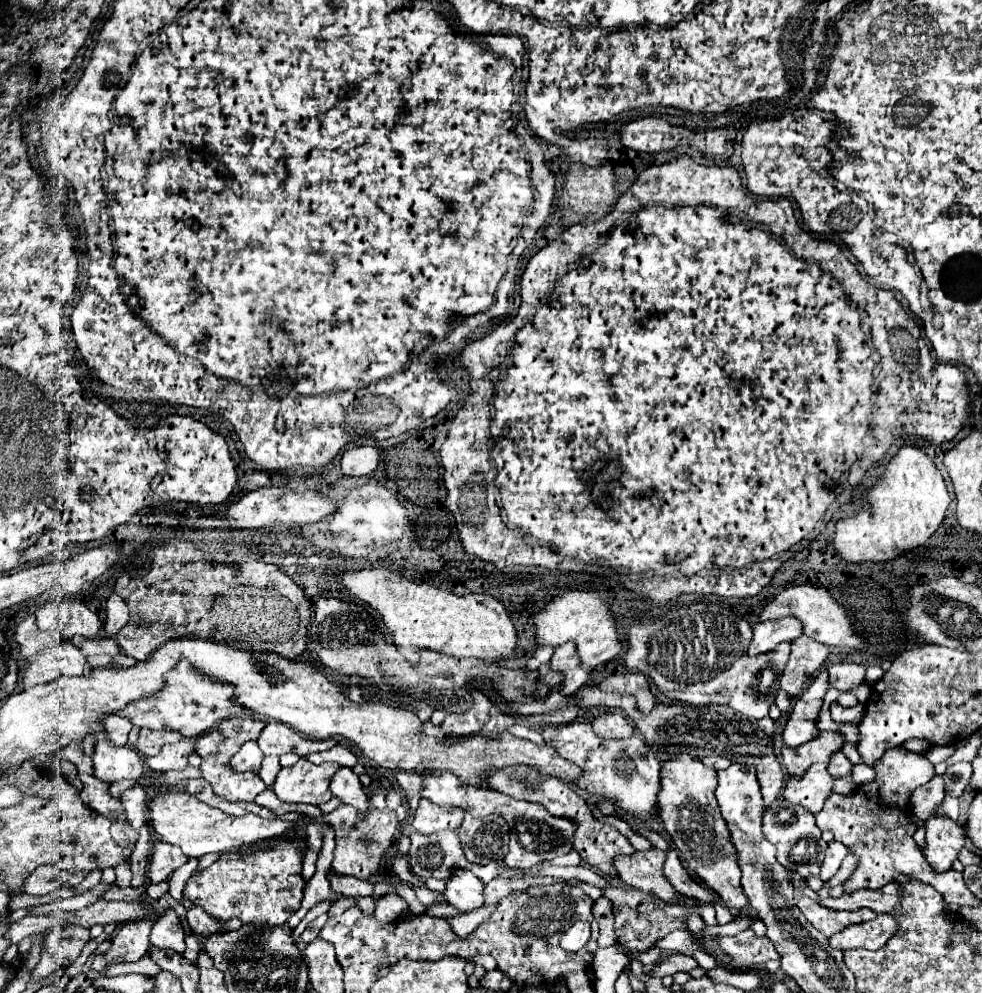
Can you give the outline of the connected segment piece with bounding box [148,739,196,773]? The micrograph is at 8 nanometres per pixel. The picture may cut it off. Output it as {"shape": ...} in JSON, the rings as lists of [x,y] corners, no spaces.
{"shape":[[[184,739],[174,745],[164,745],[162,751],[156,757],[148,757],[148,765],[154,771],[166,773],[170,769],[184,769],[188,765],[190,753],[194,753],[194,742],[190,739]]]}

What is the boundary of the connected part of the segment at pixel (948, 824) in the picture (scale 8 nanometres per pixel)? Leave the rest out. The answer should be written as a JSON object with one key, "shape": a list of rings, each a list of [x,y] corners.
{"shape":[[[930,817],[926,821],[924,855],[936,871],[952,869],[960,849],[966,845],[966,831],[950,817]]]}

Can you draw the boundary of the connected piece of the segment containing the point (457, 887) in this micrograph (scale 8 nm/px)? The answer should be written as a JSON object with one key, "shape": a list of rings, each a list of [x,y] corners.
{"shape":[[[456,869],[456,873],[452,873],[452,877],[446,881],[444,897],[460,911],[474,911],[484,903],[482,889],[484,883],[474,873],[466,869]]]}

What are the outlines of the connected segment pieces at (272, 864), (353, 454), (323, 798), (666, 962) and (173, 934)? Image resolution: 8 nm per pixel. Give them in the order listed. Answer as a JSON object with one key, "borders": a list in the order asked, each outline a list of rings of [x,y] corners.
{"borders":[[[[280,837],[264,847],[246,845],[244,849],[226,851],[208,869],[192,873],[186,881],[184,897],[220,921],[238,917],[242,923],[284,925],[300,909],[304,897],[302,845],[298,839]]],[[[360,445],[354,447],[350,451],[346,451],[340,459],[340,467],[344,475],[368,475],[378,467],[380,461],[380,447],[372,447],[372,445]]],[[[300,758],[294,766],[280,770],[272,789],[280,800],[287,803],[302,801],[310,805],[322,805],[332,797],[330,779],[338,767],[338,763],[314,765]]],[[[670,955],[666,959],[662,959],[662,963],[658,963],[650,975],[658,975],[658,977],[664,977],[664,975],[674,975],[678,971],[690,971],[698,966],[696,959],[692,957],[686,957],[686,955]]],[[[166,909],[164,915],[154,923],[150,933],[150,943],[160,949],[172,949],[183,953],[186,945],[184,942],[184,929],[173,909]]]]}

